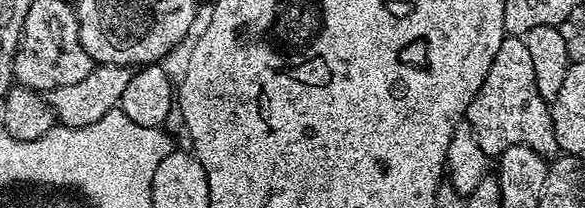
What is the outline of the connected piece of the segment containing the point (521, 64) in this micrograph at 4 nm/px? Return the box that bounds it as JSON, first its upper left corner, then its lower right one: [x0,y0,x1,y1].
[464,37,558,161]

